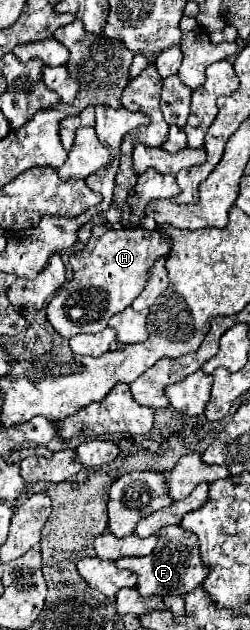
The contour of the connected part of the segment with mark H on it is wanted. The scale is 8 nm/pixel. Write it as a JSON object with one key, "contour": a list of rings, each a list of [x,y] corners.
{"contour":[[[102,224],[94,226],[88,244],[70,256],[74,276],[50,300],[46,308],[48,322],[64,338],[102,332],[114,314],[128,308],[130,302],[140,296],[148,284],[150,268],[158,258],[168,256],[168,252],[170,242],[160,232],[150,232],[146,228],[110,230]]]}

